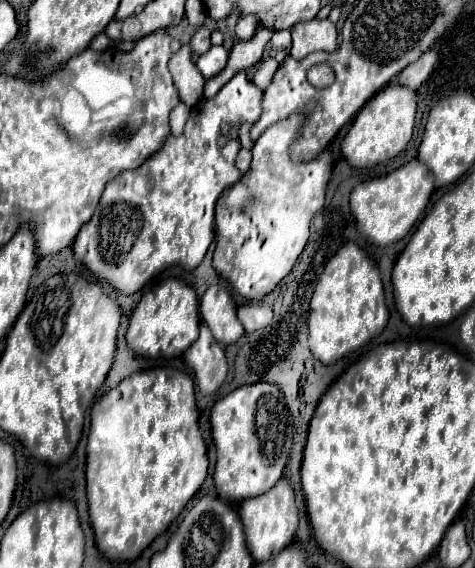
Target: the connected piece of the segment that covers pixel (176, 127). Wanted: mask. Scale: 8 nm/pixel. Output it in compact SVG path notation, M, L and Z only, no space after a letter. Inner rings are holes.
M179 103L179 105L171 111L169 123L171 123L171 133L173 133L173 135L177 135L177 133L183 129L187 117L189 117L189 107L187 107L185 103Z

